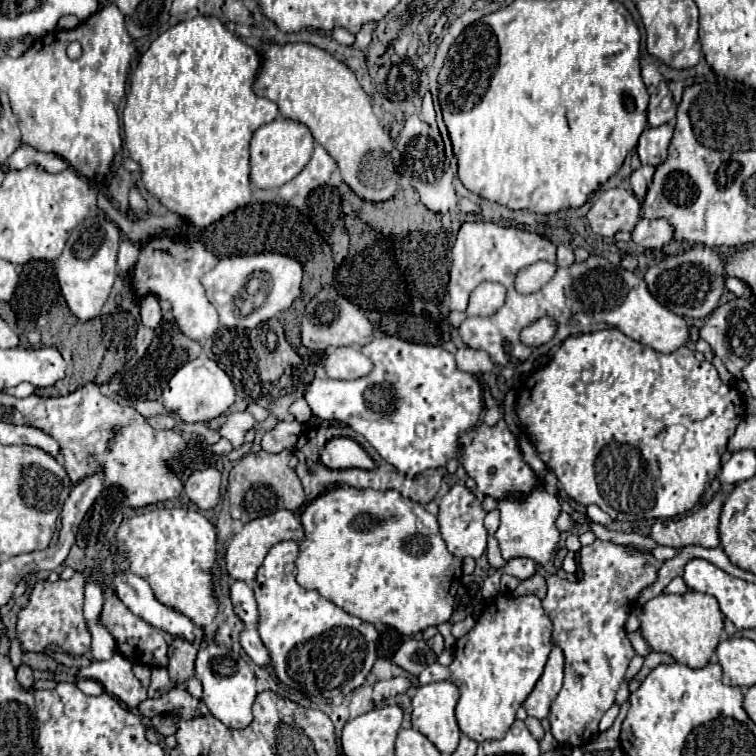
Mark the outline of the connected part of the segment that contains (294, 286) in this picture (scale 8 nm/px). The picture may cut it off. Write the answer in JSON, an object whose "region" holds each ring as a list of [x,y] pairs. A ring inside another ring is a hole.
{"region":[[[278,253],[224,257],[212,271],[202,277],[208,301],[216,307],[220,323],[226,327],[256,327],[288,309],[300,295],[302,265]]]}

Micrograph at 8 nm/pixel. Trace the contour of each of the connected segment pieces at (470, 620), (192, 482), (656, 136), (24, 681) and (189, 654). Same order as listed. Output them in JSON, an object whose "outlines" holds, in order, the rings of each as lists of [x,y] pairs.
{"outlines":[[[[468,616],[465,620],[457,622],[452,626],[452,634],[456,639],[459,639],[472,630],[475,624],[476,618]]],[[[212,467],[204,471],[194,471],[184,485],[186,495],[192,503],[198,505],[198,509],[212,509],[220,499],[220,479],[222,475]]],[[[666,123],[660,129],[646,129],[638,141],[638,155],[640,161],[652,167],[658,167],[666,161],[668,145],[674,133],[674,123]]],[[[20,665],[18,667],[18,673],[16,673],[16,679],[20,681],[20,685],[22,687],[26,687],[26,689],[32,689],[32,681],[34,681],[34,677],[32,677],[32,669],[28,667],[28,665]]],[[[174,639],[174,643],[170,643],[166,669],[174,685],[180,685],[194,675],[194,659],[196,659],[196,647],[190,641]]]]}

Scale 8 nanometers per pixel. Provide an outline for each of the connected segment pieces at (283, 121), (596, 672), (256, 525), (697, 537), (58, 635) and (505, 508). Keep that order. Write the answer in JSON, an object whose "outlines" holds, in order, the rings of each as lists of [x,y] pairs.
{"outlines":[[[[278,117],[272,123],[262,125],[250,141],[252,185],[260,187],[260,189],[278,189],[278,187],[286,185],[290,179],[294,179],[294,175],[298,175],[298,171],[302,171],[306,167],[306,163],[310,161],[312,149],[314,149],[314,137],[312,137],[310,129],[300,121]]],[[[596,539],[592,545],[582,547],[580,551],[582,575],[576,583],[560,579],[558,575],[548,577],[548,595],[544,597],[542,605],[554,623],[552,641],[564,651],[564,659],[566,659],[564,685],[550,707],[548,719],[552,725],[552,735],[562,747],[584,747],[598,735],[598,723],[602,715],[614,705],[616,689],[624,679],[630,659],[636,655],[626,637],[626,629],[624,629],[626,617],[638,593],[646,585],[654,583],[658,567],[660,567],[660,561],[656,561],[650,553],[628,553],[622,545],[612,545],[612,543]]],[[[276,511],[272,515],[266,515],[266,517],[258,517],[250,523],[246,523],[242,527],[240,533],[236,533],[228,547],[226,547],[226,569],[228,569],[228,575],[232,579],[240,579],[244,583],[252,583],[254,577],[256,577],[256,571],[258,567],[262,565],[268,549],[278,543],[278,541],[284,541],[284,539],[292,539],[292,541],[302,541],[304,537],[304,531],[302,531],[302,525],[300,525],[300,519],[296,519],[296,515],[292,511]]],[[[718,493],[708,505],[694,513],[676,519],[658,519],[652,525],[650,537],[664,547],[682,549],[686,545],[718,547],[718,517],[722,509],[722,493]]],[[[76,573],[70,581],[38,581],[32,589],[28,605],[18,615],[18,637],[24,651],[42,651],[48,643],[56,643],[70,655],[82,655],[90,649],[90,631],[82,615],[86,575]]],[[[538,485],[524,501],[508,497],[498,503],[498,509],[500,509],[500,527],[494,537],[500,543],[502,559],[510,561],[516,557],[530,557],[538,563],[538,567],[546,565],[550,561],[550,557],[554,555],[556,545],[562,535],[556,527],[556,519],[562,511],[558,497],[546,493],[546,489],[542,485]]]]}

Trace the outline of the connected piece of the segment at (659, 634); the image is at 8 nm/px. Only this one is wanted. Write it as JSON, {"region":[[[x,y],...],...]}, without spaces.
{"region":[[[688,591],[686,595],[658,595],[642,605],[638,619],[640,633],[654,651],[668,653],[678,663],[688,667],[704,667],[710,661],[724,627],[718,601],[696,591]]]}

